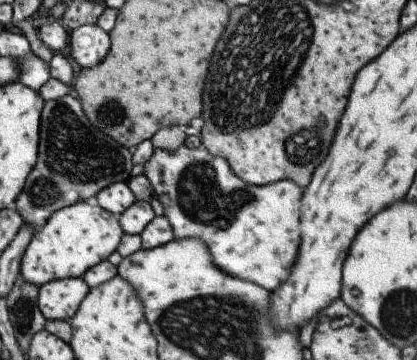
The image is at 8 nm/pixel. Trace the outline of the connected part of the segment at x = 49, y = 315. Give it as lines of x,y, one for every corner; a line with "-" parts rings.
81,277
49,281
38,287
37,308
44,321
68,321
90,288

